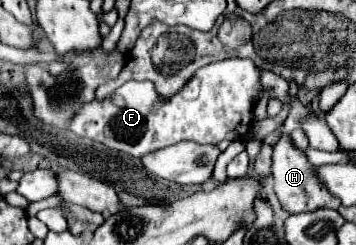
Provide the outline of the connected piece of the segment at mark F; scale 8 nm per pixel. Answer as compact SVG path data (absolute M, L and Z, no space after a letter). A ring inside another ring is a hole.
M226 59L198 69L182 91L170 99L162 99L150 81L128 81L110 97L92 99L82 105L74 113L70 129L80 137L132 157L144 157L178 141L196 141L202 145L218 145L224 139L234 141L236 137L244 141L258 89L260 71L250 59Z

